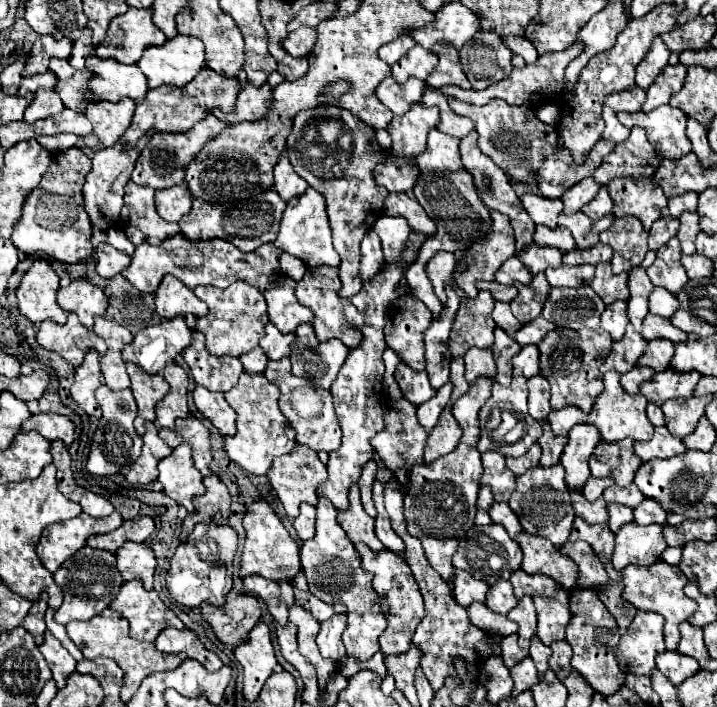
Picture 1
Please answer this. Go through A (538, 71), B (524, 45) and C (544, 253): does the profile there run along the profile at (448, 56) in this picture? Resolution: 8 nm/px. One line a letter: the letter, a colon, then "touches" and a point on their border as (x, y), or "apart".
A: touches (454, 85)
B: apart
C: apart

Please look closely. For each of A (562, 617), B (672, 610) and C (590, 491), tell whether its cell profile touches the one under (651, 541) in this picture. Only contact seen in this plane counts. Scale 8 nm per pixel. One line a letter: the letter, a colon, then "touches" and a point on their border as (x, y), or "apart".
A: apart
B: touches (639, 564)
C: apart

